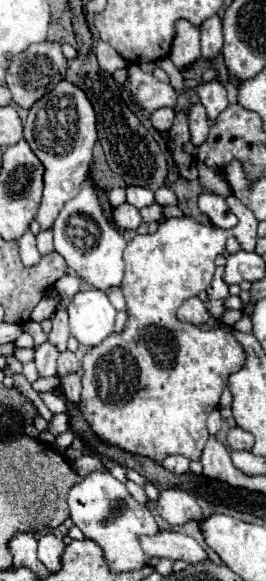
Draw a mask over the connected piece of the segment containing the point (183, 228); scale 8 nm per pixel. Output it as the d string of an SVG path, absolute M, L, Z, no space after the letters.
M184 217L168 219L154 235L136 235L126 245L122 291L126 297L128 323L122 333L112 333L82 359L84 375L80 411L100 439L154 461L162 461L168 455L184 455L186 459L198 459L202 455L208 441L206 419L214 409L218 409L228 377L244 367L246 351L236 337L224 337L222 327L206 333L192 323L178 321L176 311L184 297L198 295L210 285L210 249L218 253L224 251L224 241L232 235L232 229L202 225Z

